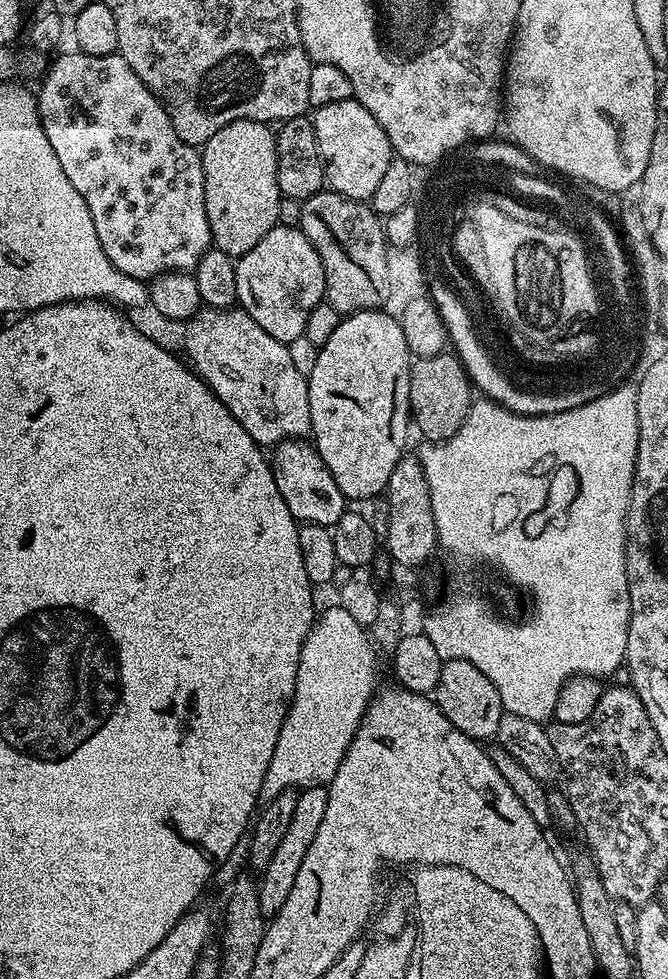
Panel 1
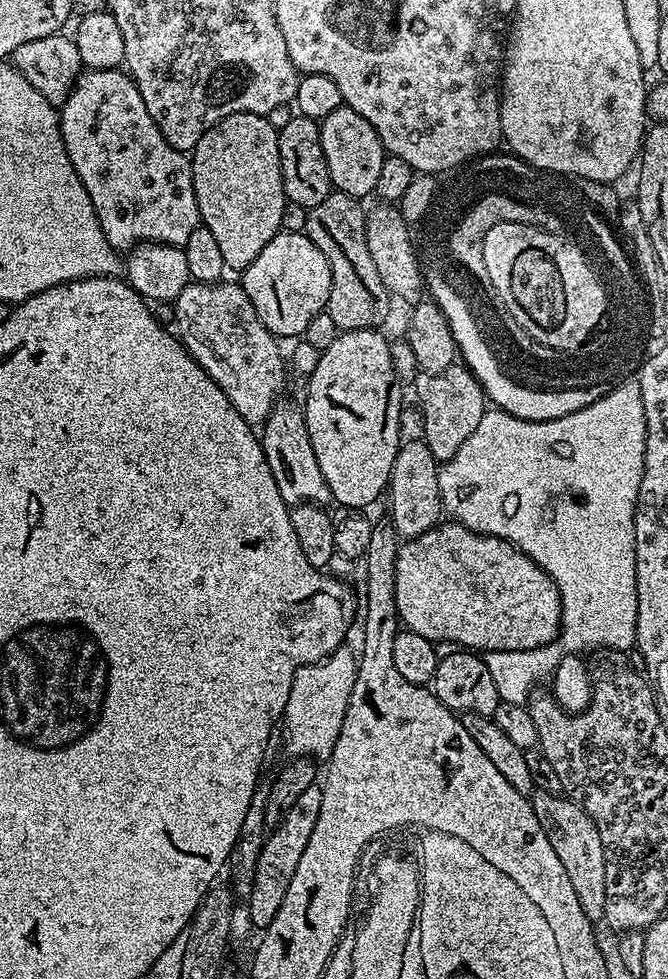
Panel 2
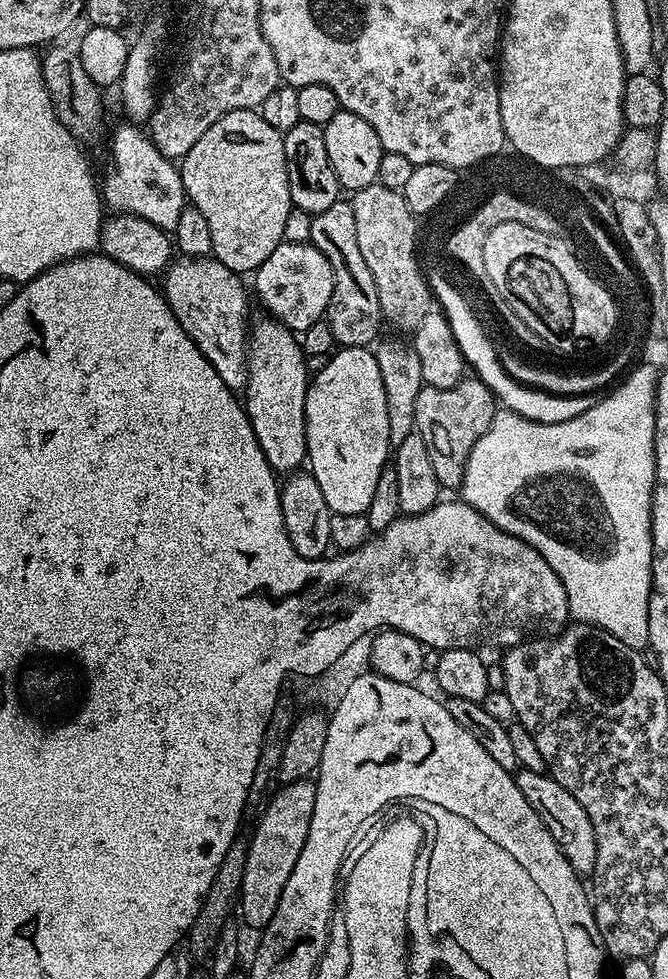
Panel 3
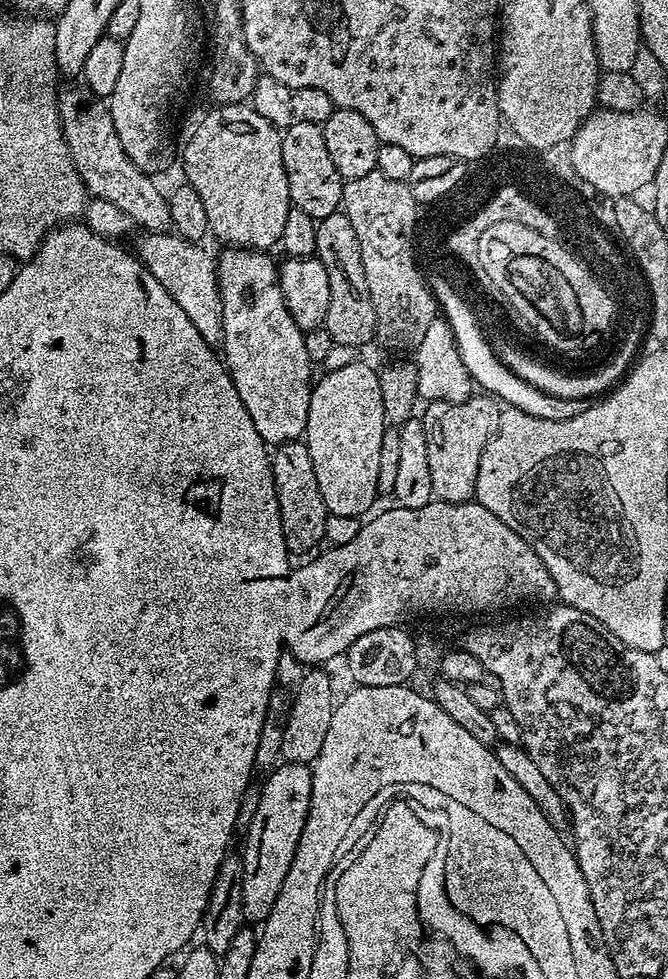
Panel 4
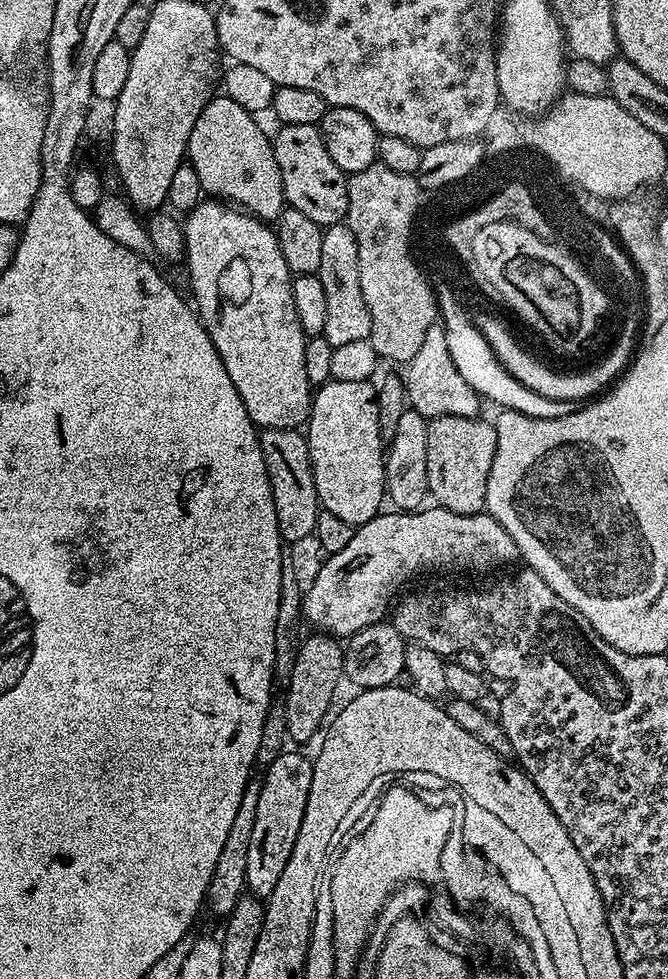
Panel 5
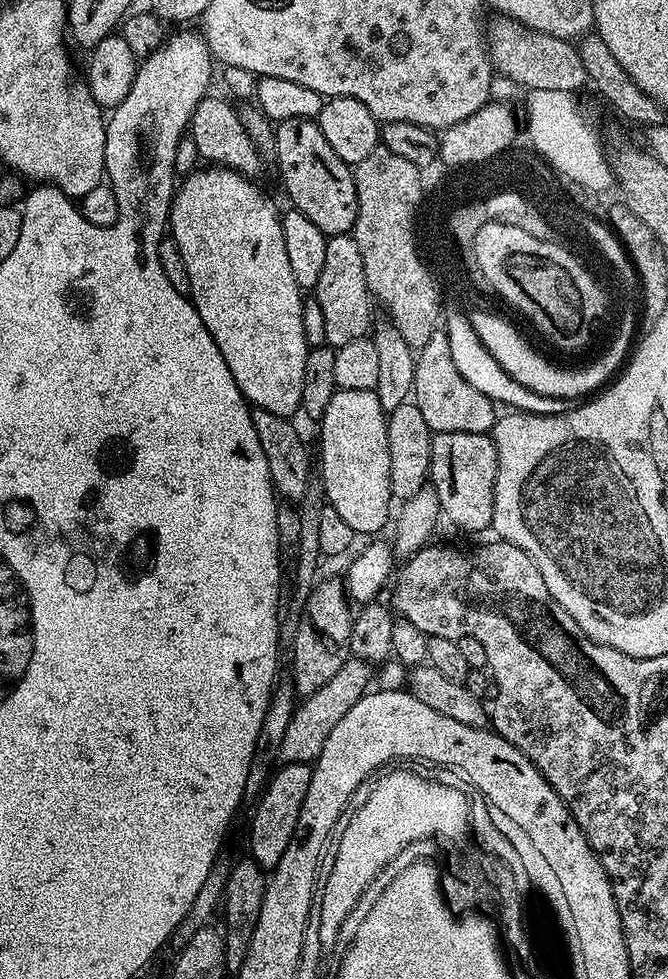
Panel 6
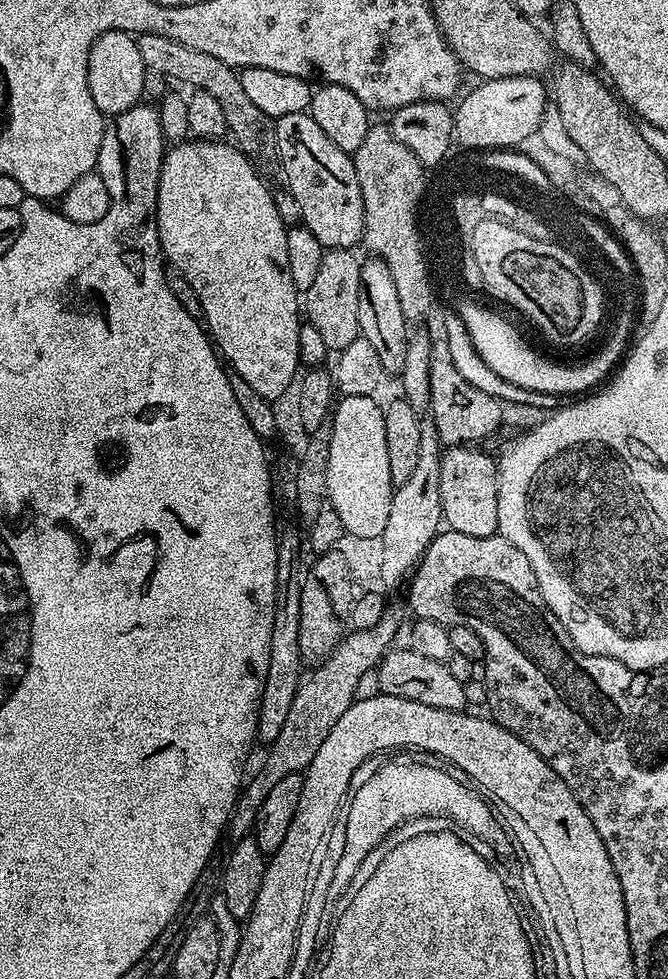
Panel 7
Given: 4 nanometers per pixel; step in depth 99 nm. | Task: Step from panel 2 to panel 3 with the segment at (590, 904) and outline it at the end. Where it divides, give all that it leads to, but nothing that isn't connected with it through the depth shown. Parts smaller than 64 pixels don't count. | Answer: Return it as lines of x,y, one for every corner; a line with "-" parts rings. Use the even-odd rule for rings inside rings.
520,768
515,777
518,790
522,790
522,798
526,798
530,806
534,806
538,818
542,818
542,822
550,830
566,862
570,862
577,874
591,874
596,865
596,835
590,814
582,810
582,802
578,802
578,798
574,798
574,794
570,794
570,790
566,790
566,786
558,783
551,774

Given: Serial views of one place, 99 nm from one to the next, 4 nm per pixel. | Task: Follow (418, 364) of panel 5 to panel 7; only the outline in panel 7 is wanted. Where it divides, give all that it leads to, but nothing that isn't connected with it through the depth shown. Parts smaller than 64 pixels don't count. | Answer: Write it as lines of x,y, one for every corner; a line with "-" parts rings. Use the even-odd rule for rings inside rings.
443,330
432,336
430,346
430,410
434,418
434,426
438,430
438,438
444,446
476,446
487,436
496,432
504,412
501,401
478,390
470,382
462,378
461,372
454,366
450,358
449,343

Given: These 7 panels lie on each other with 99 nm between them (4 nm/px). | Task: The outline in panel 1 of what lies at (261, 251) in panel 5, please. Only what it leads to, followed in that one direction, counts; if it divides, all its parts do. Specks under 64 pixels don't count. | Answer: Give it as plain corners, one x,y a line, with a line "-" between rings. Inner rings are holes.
300,438
283,440
271,449
270,463
274,482
278,482
278,494
282,494
282,502
286,502
296,521
301,525
317,524
331,529
346,511
346,501
342,490
338,490
338,482
334,482
334,474
326,470
326,462
322,462
311,443
304,443
308,442

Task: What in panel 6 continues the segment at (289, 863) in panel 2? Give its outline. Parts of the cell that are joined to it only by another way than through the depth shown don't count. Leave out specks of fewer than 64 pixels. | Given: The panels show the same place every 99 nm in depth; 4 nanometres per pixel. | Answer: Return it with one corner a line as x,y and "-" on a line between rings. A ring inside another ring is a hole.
281,763
268,777
263,792
255,801
256,809
252,812
252,829
248,832
248,848
250,859
265,870
278,866
282,854
286,854
286,846
290,846
290,838
294,838
294,826
298,826
298,814
302,814
302,801
306,798
306,790
310,790
312,764

